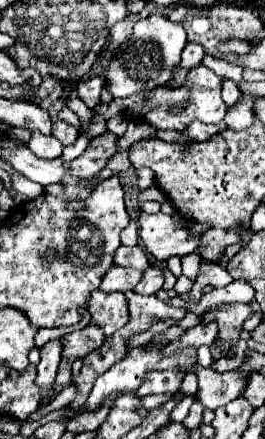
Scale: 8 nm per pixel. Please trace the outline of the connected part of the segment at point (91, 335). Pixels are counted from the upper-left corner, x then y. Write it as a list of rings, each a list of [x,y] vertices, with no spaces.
[[[88,324],[84,326],[82,330],[78,332],[72,332],[72,334],[66,334],[64,336],[64,350],[62,350],[62,366],[58,370],[58,376],[56,376],[56,390],[62,390],[66,388],[68,384],[72,384],[72,378],[70,378],[70,368],[72,368],[72,362],[80,356],[86,356],[88,352],[92,352],[92,348],[98,348],[102,342],[104,342],[104,332],[100,326],[96,324]]]

